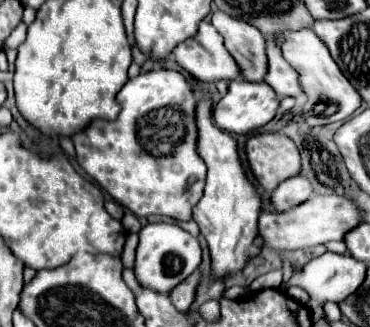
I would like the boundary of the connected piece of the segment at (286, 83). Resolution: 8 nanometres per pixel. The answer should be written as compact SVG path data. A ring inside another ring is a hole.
M266 38L266 52L268 52L268 74L264 78L280 96L298 96L302 92L298 72L284 60L280 52L280 42L276 38Z

